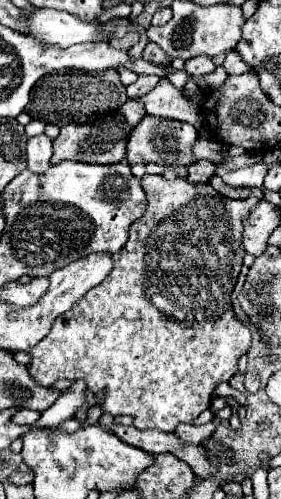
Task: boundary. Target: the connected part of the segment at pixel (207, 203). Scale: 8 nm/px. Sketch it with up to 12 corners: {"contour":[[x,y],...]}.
{"contour":[[143,176],[111,274],[27,354],[173,432],[251,330],[259,198]]}

